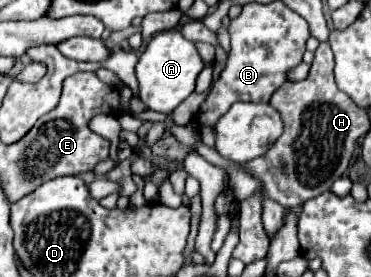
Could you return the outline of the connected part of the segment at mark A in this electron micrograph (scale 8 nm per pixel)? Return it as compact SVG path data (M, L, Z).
M165 30L155 34L135 68L141 86L139 96L143 104L155 112L163 112L163 114L173 112L195 90L195 80L203 70L203 66L205 64L197 52L195 42L183 38L179 30Z

